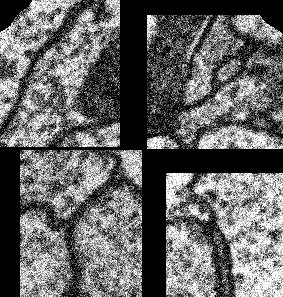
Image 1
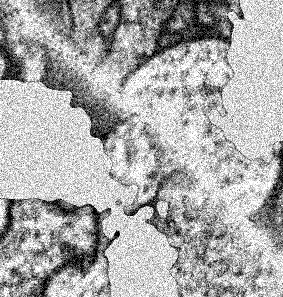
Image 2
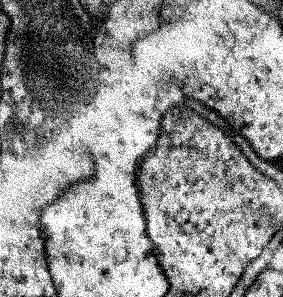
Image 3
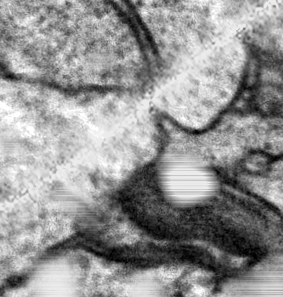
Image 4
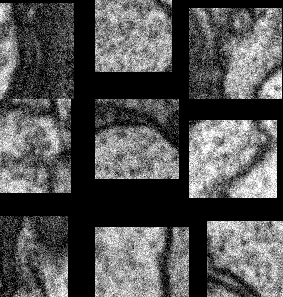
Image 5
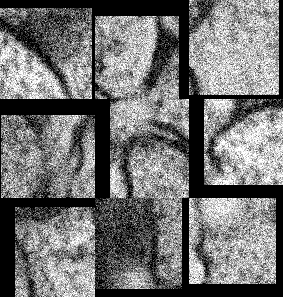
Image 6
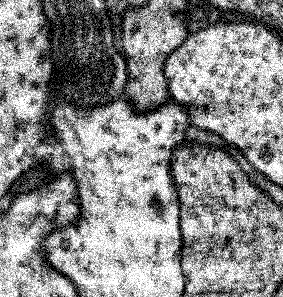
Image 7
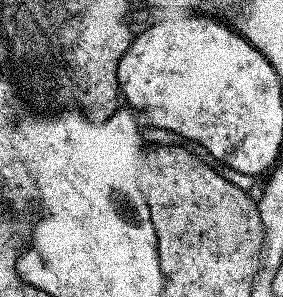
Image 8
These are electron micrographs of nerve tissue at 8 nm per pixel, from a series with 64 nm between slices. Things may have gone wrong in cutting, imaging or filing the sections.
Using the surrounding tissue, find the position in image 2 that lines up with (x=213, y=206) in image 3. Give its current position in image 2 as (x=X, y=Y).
(x=210, y=270)

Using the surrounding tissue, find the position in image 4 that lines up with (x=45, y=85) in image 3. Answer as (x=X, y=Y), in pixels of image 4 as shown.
(x=147, y=208)

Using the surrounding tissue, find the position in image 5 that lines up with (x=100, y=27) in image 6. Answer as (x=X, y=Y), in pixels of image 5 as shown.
(x=280, y=258)

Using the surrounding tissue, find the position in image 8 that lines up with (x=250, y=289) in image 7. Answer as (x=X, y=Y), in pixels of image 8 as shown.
(x=232, y=281)

